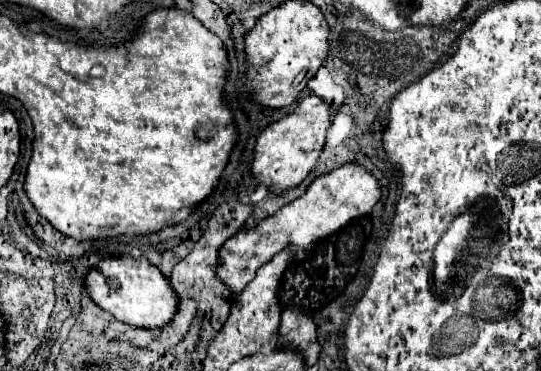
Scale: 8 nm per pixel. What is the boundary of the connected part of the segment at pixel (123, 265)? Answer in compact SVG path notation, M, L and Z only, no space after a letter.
M116 255L104 259L96 267L88 269L82 285L98 307L102 307L104 311L112 313L118 321L128 323L132 327L160 329L176 315L176 293L172 291L168 279L160 273L160 269L154 267L146 257L136 259L132 255Z

